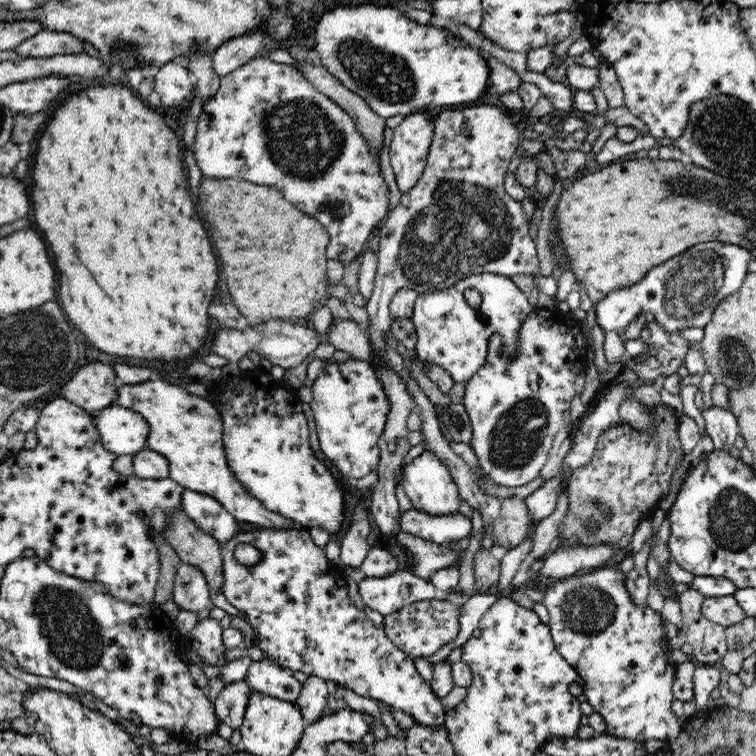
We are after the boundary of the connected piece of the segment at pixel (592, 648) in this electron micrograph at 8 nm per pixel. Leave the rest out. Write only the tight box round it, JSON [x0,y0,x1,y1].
[543,565,682,743]

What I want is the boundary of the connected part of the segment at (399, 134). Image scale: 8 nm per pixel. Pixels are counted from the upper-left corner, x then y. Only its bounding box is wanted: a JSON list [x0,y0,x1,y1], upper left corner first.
[389,113,436,195]

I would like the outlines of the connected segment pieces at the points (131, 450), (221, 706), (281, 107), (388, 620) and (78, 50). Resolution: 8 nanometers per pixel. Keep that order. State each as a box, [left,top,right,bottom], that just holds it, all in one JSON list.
[[93,404,150,455],[213,679,251,729],[194,56,390,264],[382,599,460,659],[14,29,86,58]]

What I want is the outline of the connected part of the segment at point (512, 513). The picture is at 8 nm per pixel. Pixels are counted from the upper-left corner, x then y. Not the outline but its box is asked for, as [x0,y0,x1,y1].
[491,496,532,550]

